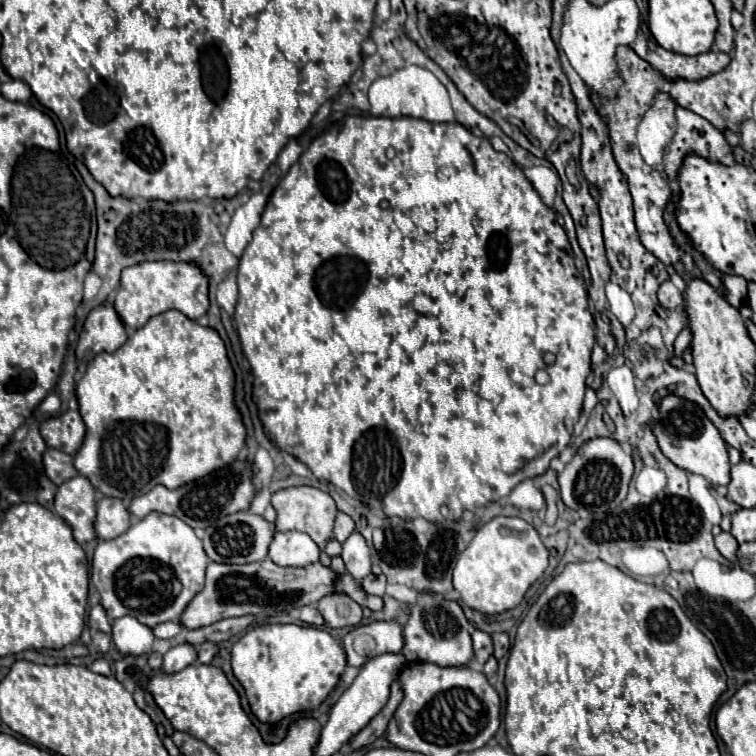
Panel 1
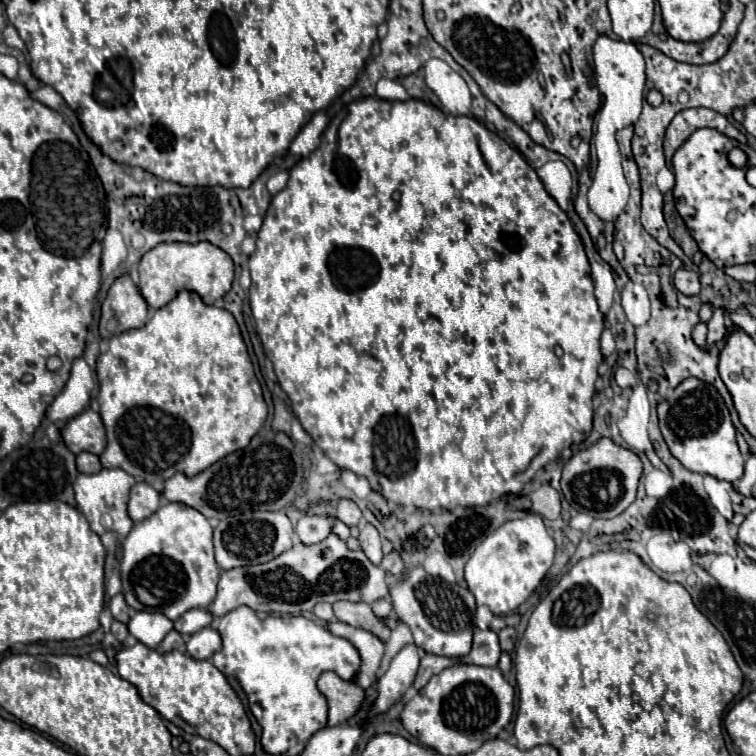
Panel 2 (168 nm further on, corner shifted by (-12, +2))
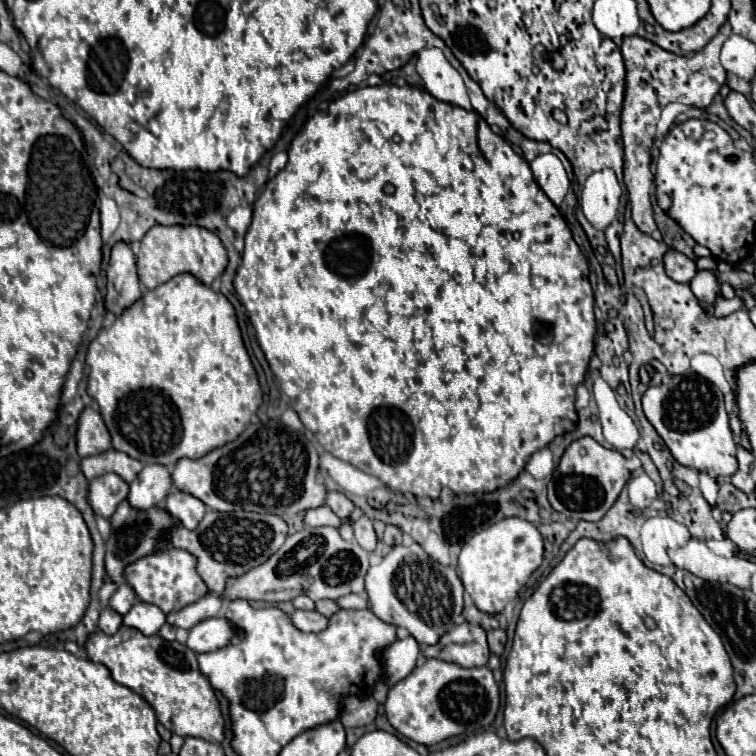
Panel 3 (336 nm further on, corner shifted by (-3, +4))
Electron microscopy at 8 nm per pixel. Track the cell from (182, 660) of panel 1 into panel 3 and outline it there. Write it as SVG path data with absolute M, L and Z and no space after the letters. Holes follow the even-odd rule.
M207 618L189 630L187 646L197 654L213 652L213 650L229 644L233 634L235 634L235 628L231 628L231 624L227 624L227 620Z

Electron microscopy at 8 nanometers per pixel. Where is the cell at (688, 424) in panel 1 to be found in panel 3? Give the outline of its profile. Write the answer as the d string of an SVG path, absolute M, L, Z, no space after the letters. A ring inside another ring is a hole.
M673 376L669 384L651 386L643 394L643 412L679 464L695 468L699 472L707 472L713 478L733 476L737 472L737 444L729 428L723 394L703 376Z

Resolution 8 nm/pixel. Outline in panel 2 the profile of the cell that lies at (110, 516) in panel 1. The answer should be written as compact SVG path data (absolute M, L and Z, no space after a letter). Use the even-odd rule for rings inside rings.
M136 482L130 490L130 502L128 502L128 514L134 522L140 522L148 516L152 516L160 508L162 494L154 486L148 486L148 482Z

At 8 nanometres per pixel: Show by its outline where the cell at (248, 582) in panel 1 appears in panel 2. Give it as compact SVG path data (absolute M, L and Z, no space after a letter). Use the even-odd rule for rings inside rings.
M330 534L316 546L294 542L288 552L282 552L278 558L266 564L242 566L222 572L216 600L208 610L214 616L224 616L246 604L256 612L298 614L312 610L318 602L332 604L336 600L348 600L372 604L384 596L388 596L386 572L372 564L362 550L350 550L344 540L340 540L336 534Z

